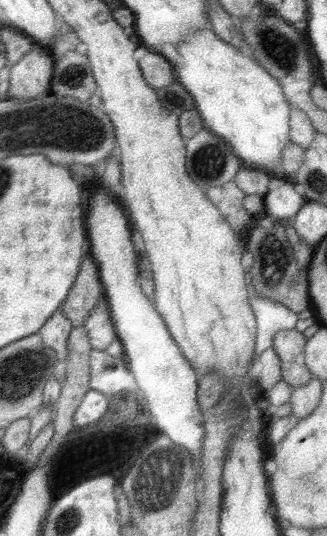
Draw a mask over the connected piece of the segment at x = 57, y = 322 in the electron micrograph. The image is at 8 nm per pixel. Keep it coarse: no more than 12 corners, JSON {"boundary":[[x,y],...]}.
{"boundary":[[63,306],[37,332],[47,348],[67,358],[67,340],[73,330]]}

